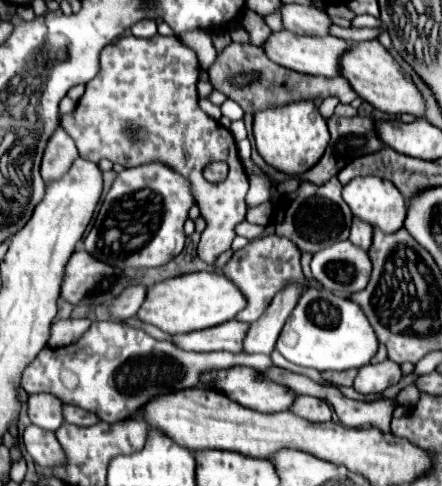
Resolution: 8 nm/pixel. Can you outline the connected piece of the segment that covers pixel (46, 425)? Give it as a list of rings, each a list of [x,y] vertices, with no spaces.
[[[40,392],[40,394],[32,394],[28,398],[28,416],[32,420],[32,424],[44,428],[44,430],[58,430],[64,422],[62,416],[62,402],[48,394],[48,392]]]

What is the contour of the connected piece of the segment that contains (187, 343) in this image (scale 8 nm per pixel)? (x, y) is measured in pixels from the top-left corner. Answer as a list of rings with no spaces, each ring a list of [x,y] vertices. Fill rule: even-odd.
[[[228,320],[228,324],[224,322],[224,324],[218,324],[216,328],[206,328],[206,330],[196,330],[190,334],[174,336],[174,342],[178,348],[192,350],[192,352],[224,350],[224,352],[240,354],[248,326],[250,324],[246,322]]]

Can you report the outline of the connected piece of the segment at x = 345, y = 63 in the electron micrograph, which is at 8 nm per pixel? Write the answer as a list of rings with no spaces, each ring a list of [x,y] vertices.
[[[378,40],[352,44],[348,48],[348,52],[344,52],[344,56],[340,58],[340,76],[352,84],[352,90],[362,100],[372,104],[380,112],[414,114],[416,118],[420,118],[424,114],[424,100],[422,100],[418,88],[412,84],[412,78],[402,72],[398,62],[390,56],[390,52]]]

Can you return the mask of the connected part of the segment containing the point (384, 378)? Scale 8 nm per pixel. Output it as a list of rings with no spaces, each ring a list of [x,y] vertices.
[[[386,360],[382,364],[366,364],[358,370],[354,388],[360,394],[380,394],[388,386],[398,384],[400,378],[402,378],[402,370],[392,360]]]

